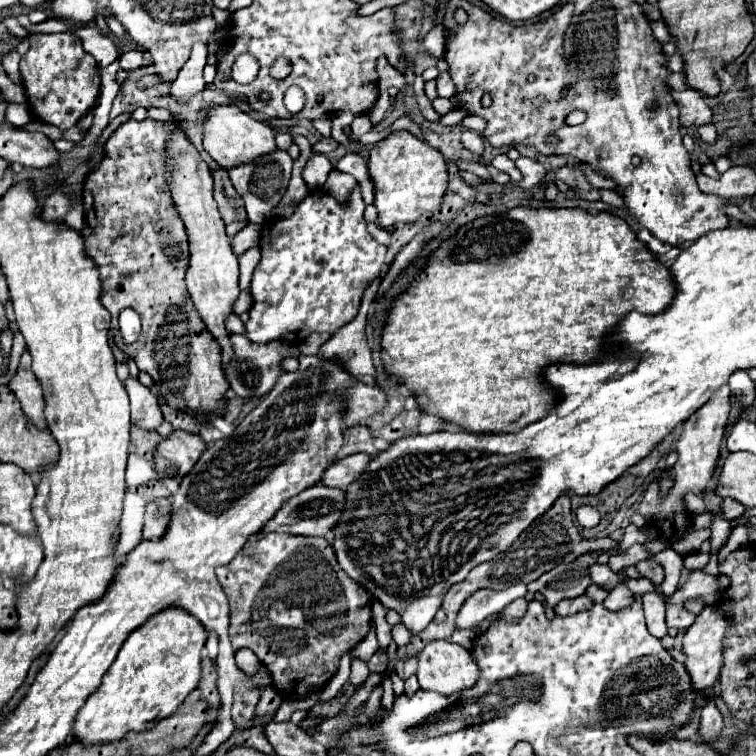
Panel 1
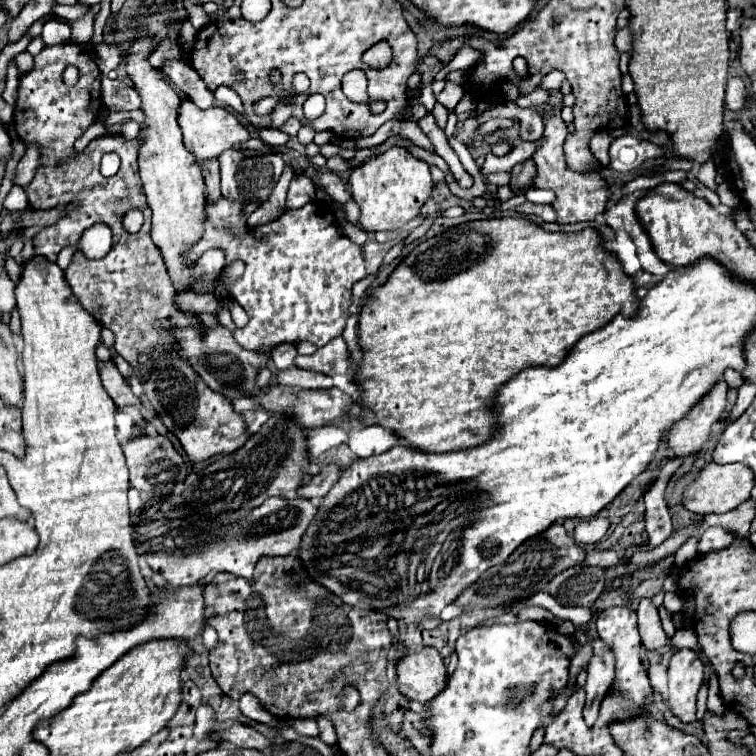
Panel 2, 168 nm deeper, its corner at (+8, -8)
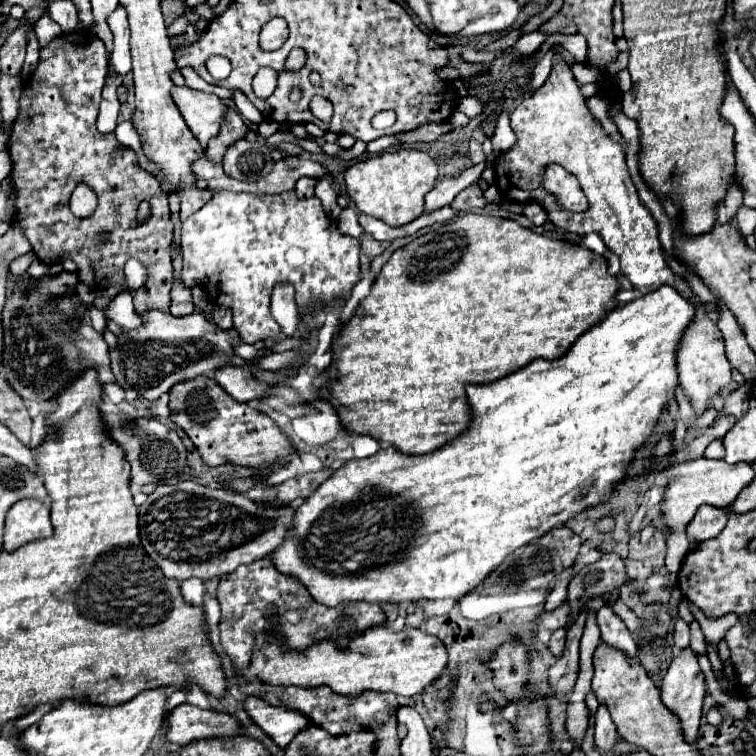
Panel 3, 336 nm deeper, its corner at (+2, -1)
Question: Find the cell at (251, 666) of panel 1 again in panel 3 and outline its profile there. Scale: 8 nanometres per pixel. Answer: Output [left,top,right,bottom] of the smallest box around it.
[244,697,310,749]

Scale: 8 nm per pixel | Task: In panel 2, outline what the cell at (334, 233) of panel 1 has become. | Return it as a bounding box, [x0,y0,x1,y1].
[184,202,366,350]

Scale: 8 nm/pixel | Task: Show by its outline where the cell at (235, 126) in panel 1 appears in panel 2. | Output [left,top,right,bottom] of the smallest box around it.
[178,100,250,162]

